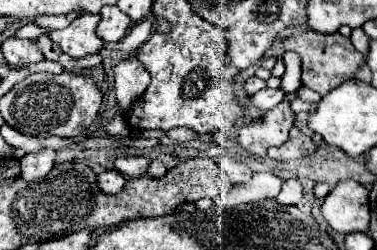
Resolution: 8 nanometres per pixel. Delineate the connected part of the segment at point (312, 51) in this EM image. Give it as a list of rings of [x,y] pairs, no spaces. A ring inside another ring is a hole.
[[[305,29],[283,39],[283,49],[295,51],[301,57],[303,85],[317,91],[319,95],[325,95],[329,89],[351,79],[357,73],[357,49],[351,45],[351,39],[343,37],[341,33],[317,33],[313,29]]]

